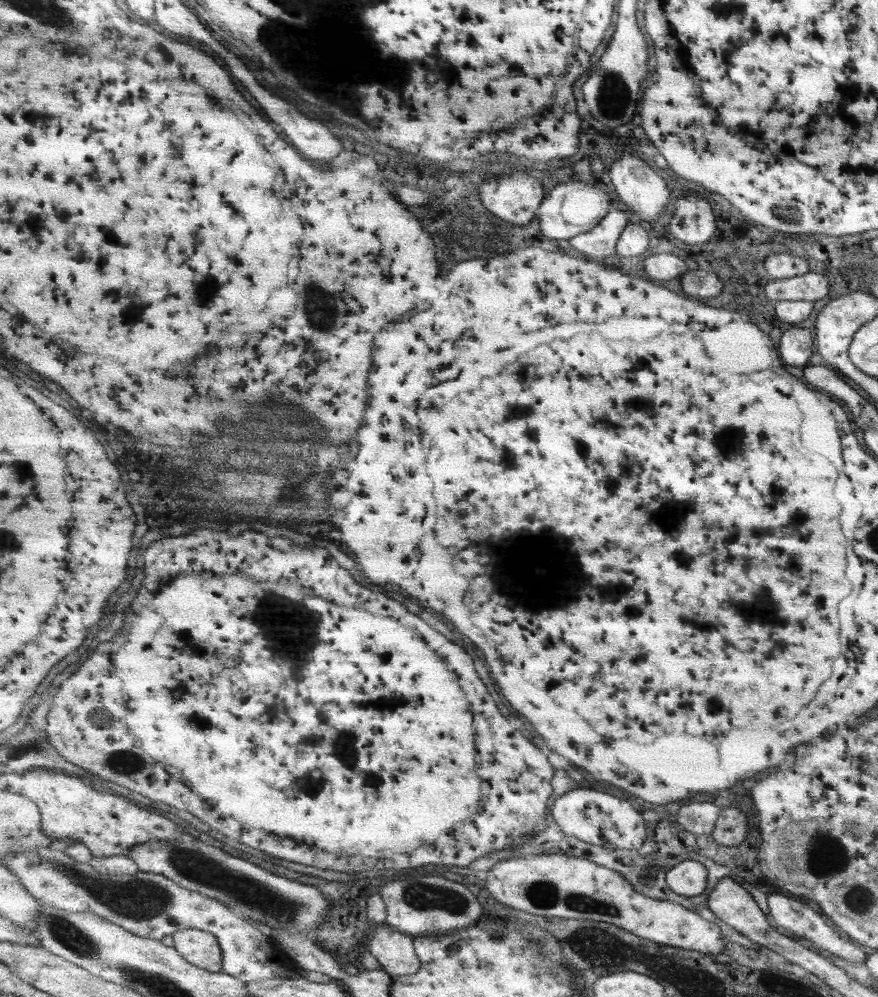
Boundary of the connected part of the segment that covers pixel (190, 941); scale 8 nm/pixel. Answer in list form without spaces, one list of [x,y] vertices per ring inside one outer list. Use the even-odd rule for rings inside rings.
[[[185,928],[173,938],[174,948],[189,963],[207,971],[222,972],[221,946],[216,935],[197,928]]]

